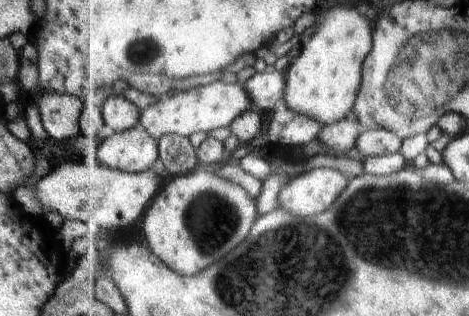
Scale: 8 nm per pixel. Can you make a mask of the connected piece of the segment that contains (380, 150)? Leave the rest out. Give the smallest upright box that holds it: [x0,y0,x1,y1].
[359,128,404,157]

